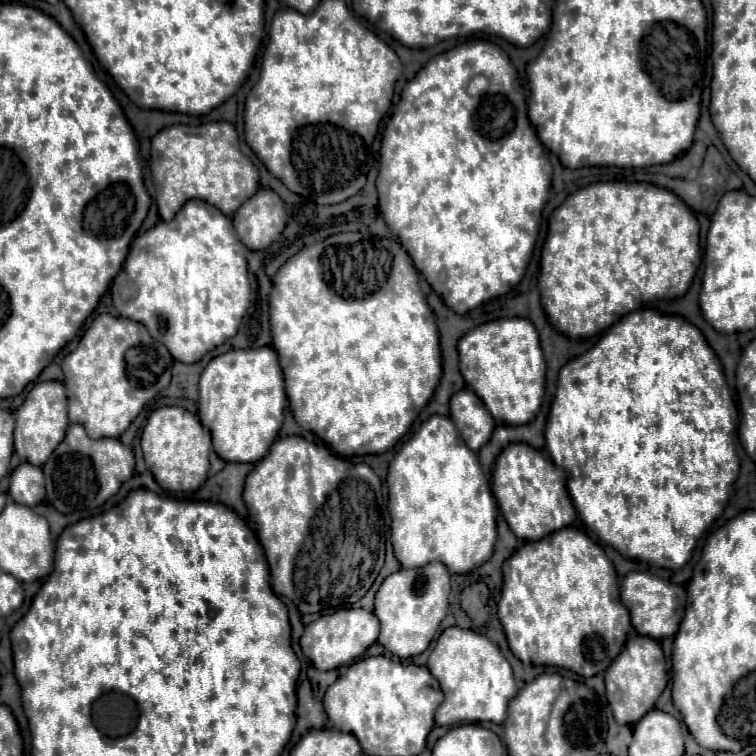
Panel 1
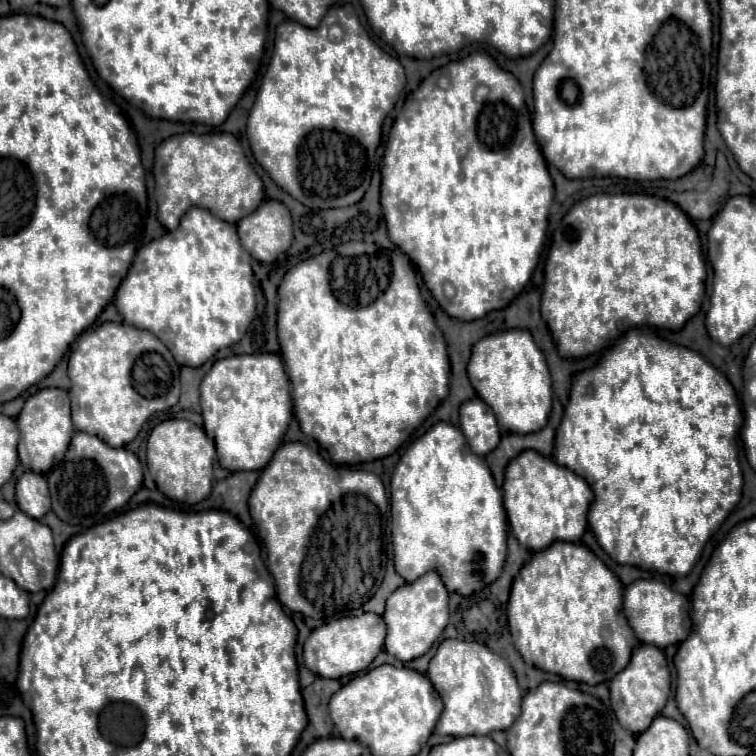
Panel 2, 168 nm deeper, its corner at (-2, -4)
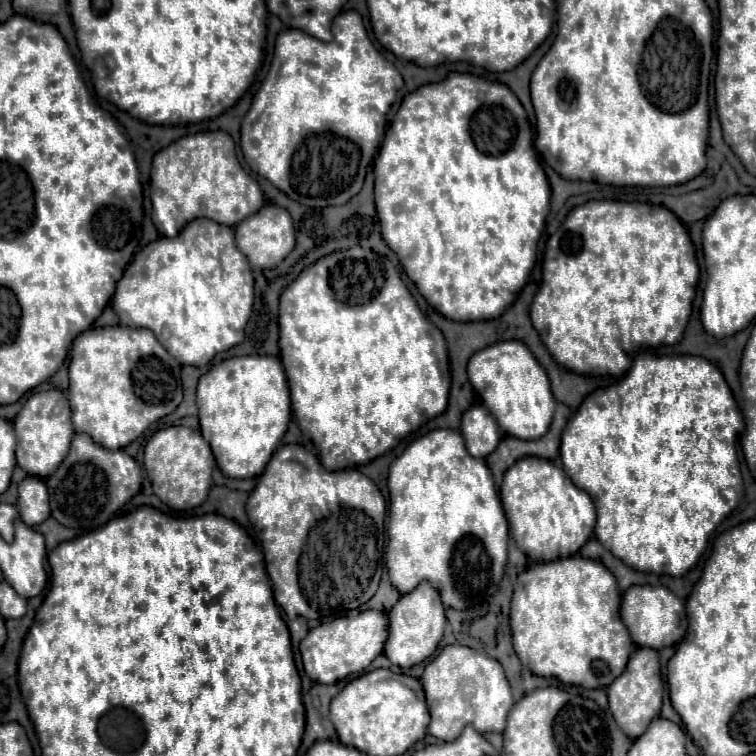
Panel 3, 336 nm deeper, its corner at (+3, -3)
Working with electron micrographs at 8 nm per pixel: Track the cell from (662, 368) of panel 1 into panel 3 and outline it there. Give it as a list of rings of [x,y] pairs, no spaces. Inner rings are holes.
[[[637,354],[633,358],[631,370],[625,374],[625,378],[609,386],[607,390],[597,390],[577,410],[577,414],[569,420],[567,430],[563,432],[561,438],[561,462],[565,474],[585,490],[597,508],[597,524],[595,524],[595,536],[597,540],[619,560],[623,560],[627,566],[639,570],[639,572],[653,572],[653,574],[665,574],[665,576],[683,576],[687,574],[697,560],[701,558],[703,550],[707,548],[709,536],[713,530],[731,514],[731,510],[737,508],[739,498],[743,494],[743,480],[741,480],[741,470],[737,462],[737,438],[745,430],[745,420],[743,414],[739,412],[733,394],[717,366],[713,366],[709,360],[701,356],[675,356],[675,358],[659,358],[659,356],[647,356],[647,354]]]

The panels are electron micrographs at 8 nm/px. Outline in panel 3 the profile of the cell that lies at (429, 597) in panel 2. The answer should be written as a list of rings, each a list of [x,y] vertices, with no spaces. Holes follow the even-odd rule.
[[[421,582],[411,594],[401,596],[401,600],[389,612],[389,638],[385,642],[385,656],[391,660],[391,664],[403,670],[427,660],[433,656],[439,640],[443,638],[445,622],[447,618],[439,592],[429,582]]]

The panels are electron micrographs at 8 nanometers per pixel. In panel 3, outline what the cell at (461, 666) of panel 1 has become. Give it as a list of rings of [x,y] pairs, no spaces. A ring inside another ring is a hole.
[[[451,644],[427,664],[421,684],[431,714],[429,734],[439,740],[455,740],[465,726],[475,722],[477,732],[503,732],[507,714],[513,706],[511,686],[505,678],[501,664],[485,654],[479,654],[467,646]]]

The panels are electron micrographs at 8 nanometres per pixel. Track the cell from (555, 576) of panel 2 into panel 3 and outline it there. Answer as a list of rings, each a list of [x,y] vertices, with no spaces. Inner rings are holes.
[[[581,556],[559,558],[555,562],[533,564],[517,576],[515,598],[511,606],[513,648],[525,668],[537,676],[557,678],[565,686],[605,688],[625,670],[633,640],[619,618],[621,594],[615,576],[601,564]]]

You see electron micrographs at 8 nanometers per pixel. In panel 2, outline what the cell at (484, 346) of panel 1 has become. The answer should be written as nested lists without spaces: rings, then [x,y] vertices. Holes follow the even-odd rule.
[[[502,331],[480,339],[472,347],[466,367],[476,393],[492,407],[502,431],[534,433],[540,431],[552,409],[552,381],[542,351],[526,331]]]

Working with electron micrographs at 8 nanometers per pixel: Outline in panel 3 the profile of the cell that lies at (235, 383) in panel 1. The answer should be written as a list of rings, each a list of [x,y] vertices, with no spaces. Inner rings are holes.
[[[237,356],[223,360],[199,378],[197,406],[201,434],[209,442],[221,472],[229,478],[257,478],[259,474],[263,474],[291,420],[291,400],[283,364],[275,356]]]

